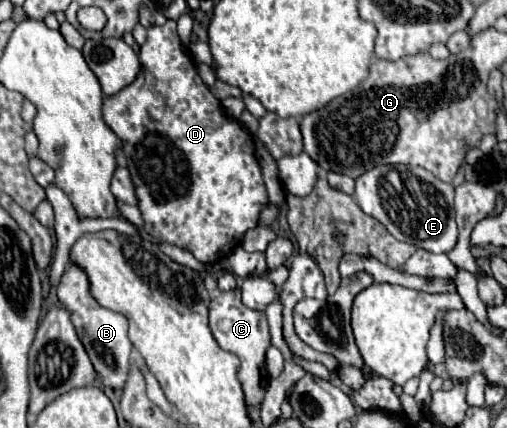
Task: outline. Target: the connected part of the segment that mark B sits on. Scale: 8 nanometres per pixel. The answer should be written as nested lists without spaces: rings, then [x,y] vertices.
[[[71,263],[65,269],[61,283],[57,287],[57,297],[59,297],[59,303],[71,313],[71,323],[73,323],[97,375],[103,379],[105,387],[123,389],[127,373],[129,373],[129,353],[133,347],[127,337],[127,319],[121,313],[101,307],[95,301],[95,297],[91,295],[91,289],[89,289],[87,273],[75,263]]]

